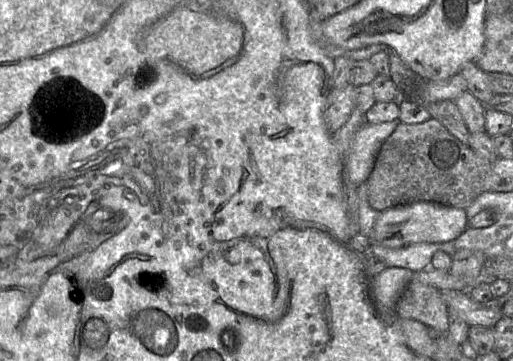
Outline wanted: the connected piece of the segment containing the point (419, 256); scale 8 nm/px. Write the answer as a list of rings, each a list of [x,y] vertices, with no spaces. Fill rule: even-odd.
[[[417,243],[402,248],[373,244],[366,253],[368,256],[381,259],[388,268],[399,267],[418,272],[430,267],[432,257],[438,250],[440,250],[440,243]]]

